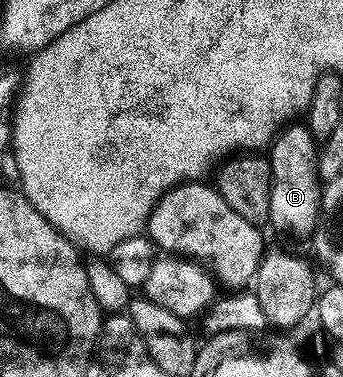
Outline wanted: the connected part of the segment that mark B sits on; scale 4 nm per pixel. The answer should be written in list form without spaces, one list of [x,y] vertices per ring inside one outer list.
[[[292,123],[283,128],[269,146],[268,160],[271,169],[269,224],[278,229],[291,229],[298,237],[309,238],[322,215],[324,185],[320,180],[320,149],[307,126]]]

